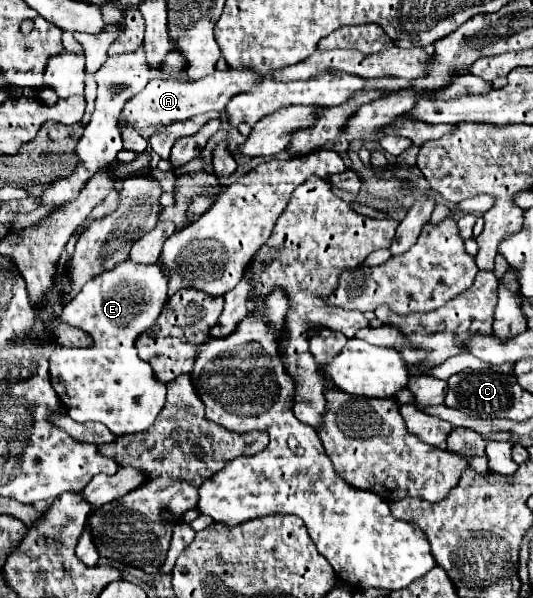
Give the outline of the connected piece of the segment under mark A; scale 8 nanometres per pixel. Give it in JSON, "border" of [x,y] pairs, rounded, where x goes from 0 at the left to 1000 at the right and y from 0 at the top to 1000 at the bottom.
{"border":[[[403,119],[396,129],[373,132],[373,135],[332,135],[325,129],[317,132],[283,132],[276,145],[257,156],[250,166],[238,169],[238,176],[227,186],[223,212],[246,212],[246,216],[298,216],[313,212],[336,202],[351,202],[362,192],[388,189],[388,186],[418,186],[422,172],[441,162],[441,156],[456,156],[463,149],[475,149],[486,142],[486,129],[478,129],[471,119]]]}

